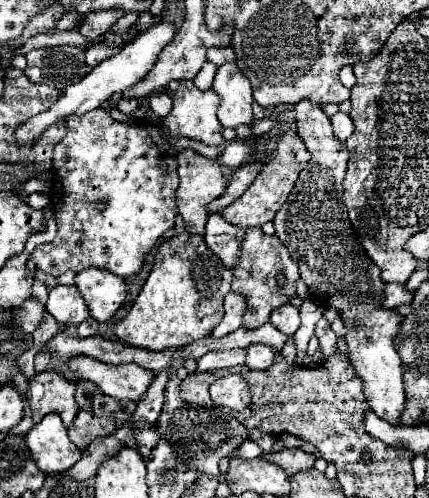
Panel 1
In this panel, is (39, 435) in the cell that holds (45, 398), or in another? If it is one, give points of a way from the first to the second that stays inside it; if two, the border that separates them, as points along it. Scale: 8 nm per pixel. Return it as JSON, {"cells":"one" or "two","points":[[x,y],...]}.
{"cells":"two","points":[[35,423],[40,422],[40,420],[46,414],[49,414],[50,412],[57,412],[60,415],[60,418],[62,419],[64,426],[67,427]]}

